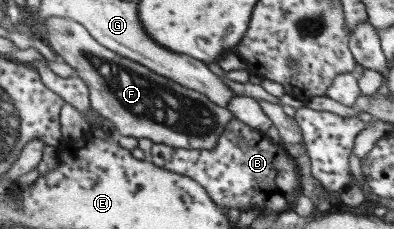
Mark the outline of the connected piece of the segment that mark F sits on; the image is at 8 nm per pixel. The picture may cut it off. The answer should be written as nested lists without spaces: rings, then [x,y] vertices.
[[[46,17],[40,21],[40,24],[44,24],[48,33],[45,42],[52,45],[59,57],[74,68],[78,76],[87,84],[91,108],[101,117],[114,123],[117,128],[116,137],[149,138],[155,144],[165,144],[174,148],[208,150],[216,146],[217,140],[226,130],[228,122],[234,120],[234,115],[228,108],[213,104],[204,93],[186,88],[165,76],[156,74],[144,65],[100,45],[86,31],[86,28],[75,20],[66,17]]]

